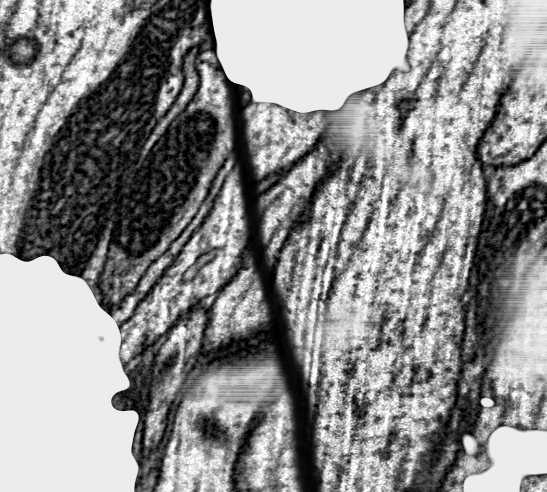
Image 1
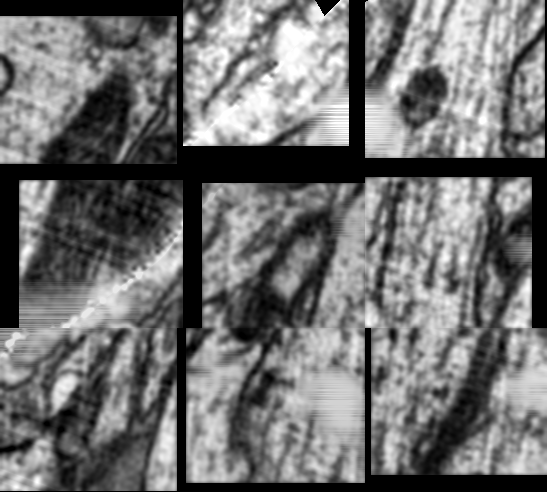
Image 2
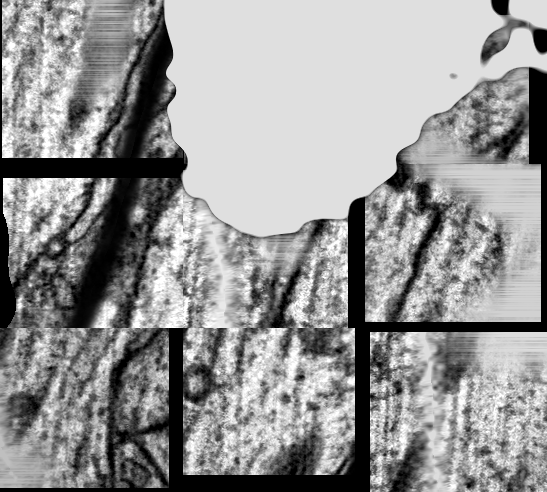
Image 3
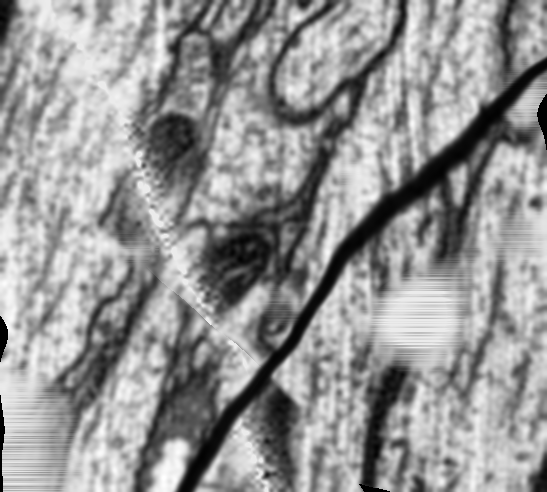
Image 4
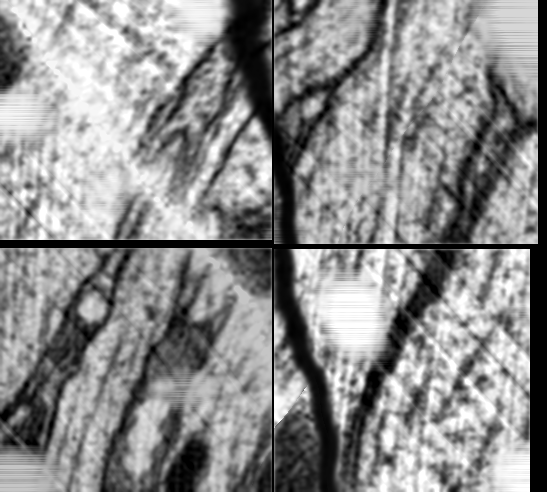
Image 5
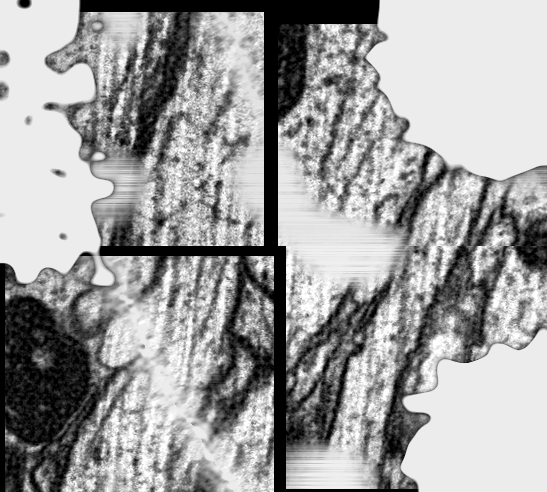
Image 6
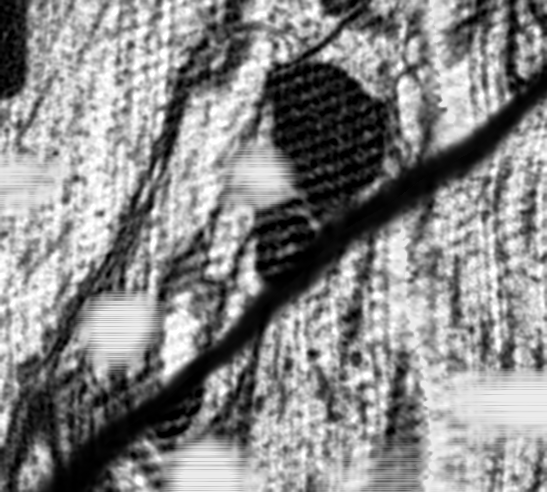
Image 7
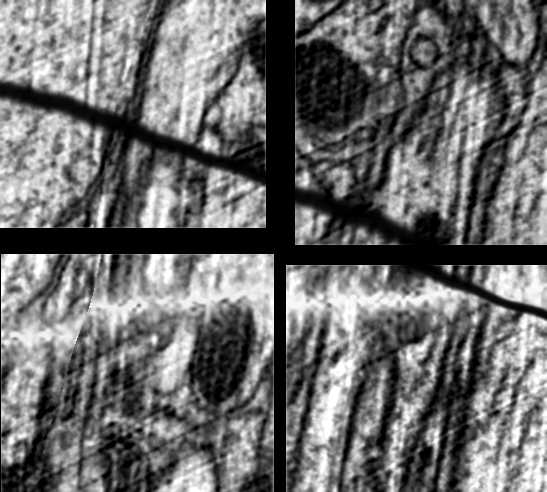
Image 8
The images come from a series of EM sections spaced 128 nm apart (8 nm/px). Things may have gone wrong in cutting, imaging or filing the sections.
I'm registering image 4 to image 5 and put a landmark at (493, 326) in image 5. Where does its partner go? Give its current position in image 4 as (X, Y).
(494, 311)

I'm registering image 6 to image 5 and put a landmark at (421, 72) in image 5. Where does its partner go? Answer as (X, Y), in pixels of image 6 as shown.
(188, 312)

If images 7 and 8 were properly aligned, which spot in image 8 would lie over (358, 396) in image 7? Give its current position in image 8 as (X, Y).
(404, 391)

